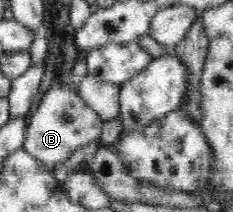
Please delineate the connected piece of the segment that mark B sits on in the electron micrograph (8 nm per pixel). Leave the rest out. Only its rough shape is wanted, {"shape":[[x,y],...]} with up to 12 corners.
{"shape":[[74,79],[30,114],[23,149],[47,168],[100,142],[102,122]]}

